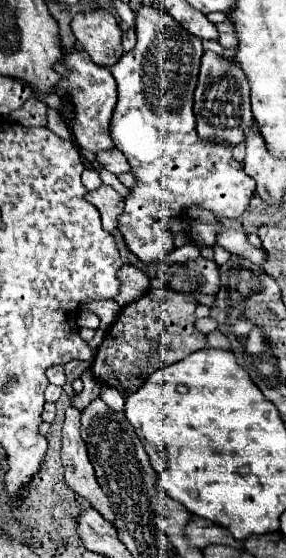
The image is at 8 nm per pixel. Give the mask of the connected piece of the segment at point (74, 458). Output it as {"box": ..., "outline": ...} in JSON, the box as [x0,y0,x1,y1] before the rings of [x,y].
{"box":[61,417,115,523],"outline":[[[67,417],[63,429],[63,447],[61,447],[61,465],[65,469],[65,483],[85,497],[93,509],[97,509],[107,521],[113,523],[115,513],[109,507],[109,501],[101,487],[97,485],[93,465],[87,457],[87,445],[81,437],[81,417]]]}

